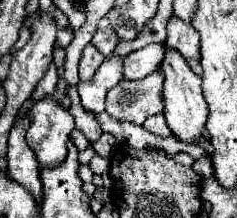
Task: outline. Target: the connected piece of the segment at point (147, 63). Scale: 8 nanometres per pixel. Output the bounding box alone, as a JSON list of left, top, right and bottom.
[124,43,166,79]

